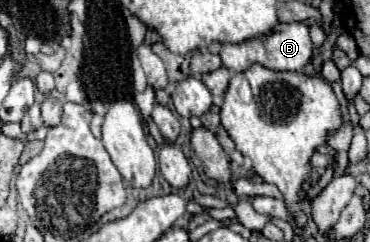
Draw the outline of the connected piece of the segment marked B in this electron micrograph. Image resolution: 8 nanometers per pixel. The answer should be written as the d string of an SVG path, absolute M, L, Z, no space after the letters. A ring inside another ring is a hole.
M280 22L270 32L270 38L268 38L268 34L264 34L264 36L250 38L250 40L240 42L240 44L222 44L220 58L222 58L224 68L228 68L232 72L242 72L248 66L252 66L254 62L258 62L270 70L282 72L282 70L302 70L310 62L312 50L314 50L314 44L310 38L310 26L308 24L304 24L304 22Z

